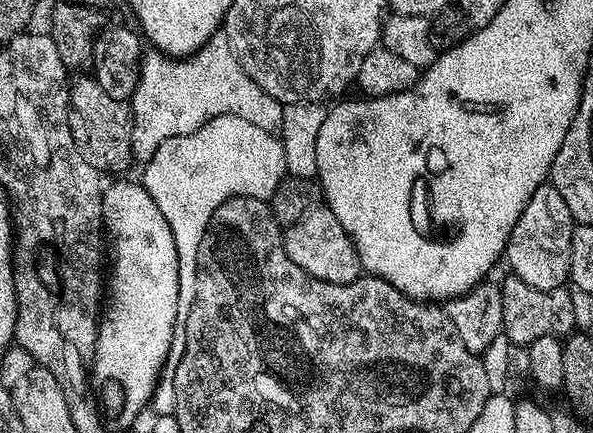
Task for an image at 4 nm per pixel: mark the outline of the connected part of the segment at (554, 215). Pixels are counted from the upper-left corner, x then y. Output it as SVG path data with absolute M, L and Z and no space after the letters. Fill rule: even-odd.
M552 184L540 185L538 191L530 195L530 203L526 203L518 223L514 223L514 231L510 231L506 250L508 265L512 268L509 270L522 279L522 283L538 287L538 291L561 288L568 281L573 228L572 212L566 207L566 199L558 195Z

